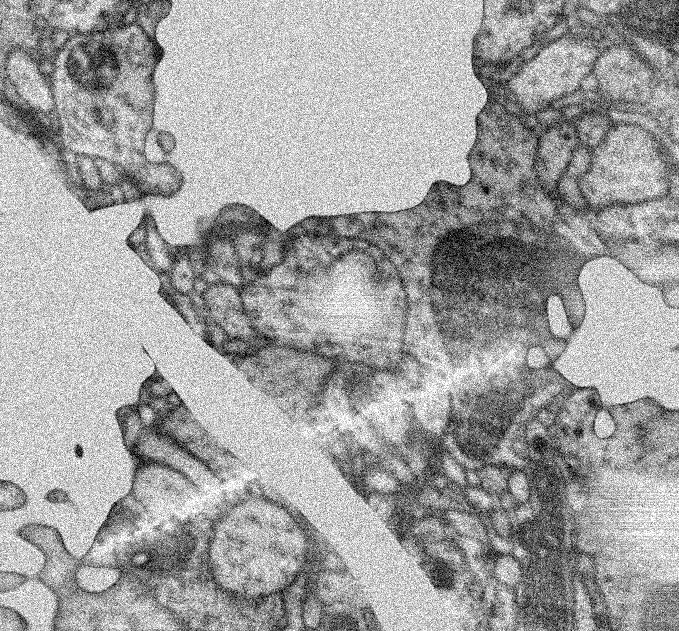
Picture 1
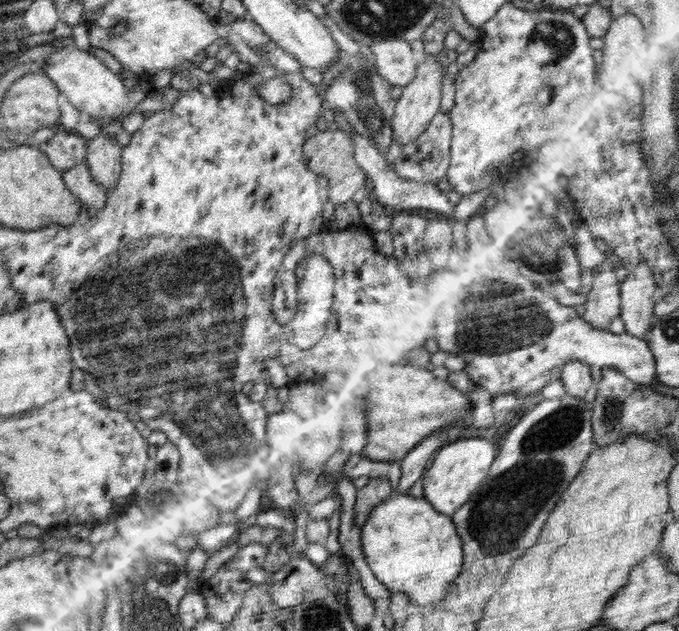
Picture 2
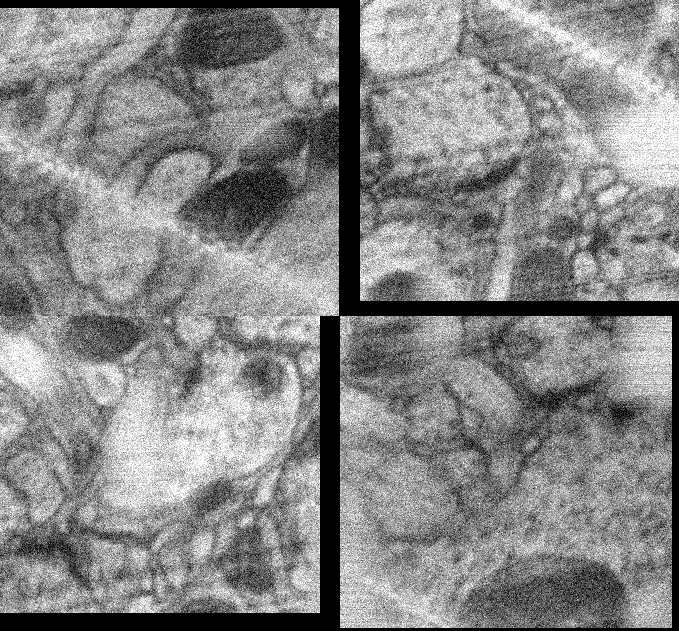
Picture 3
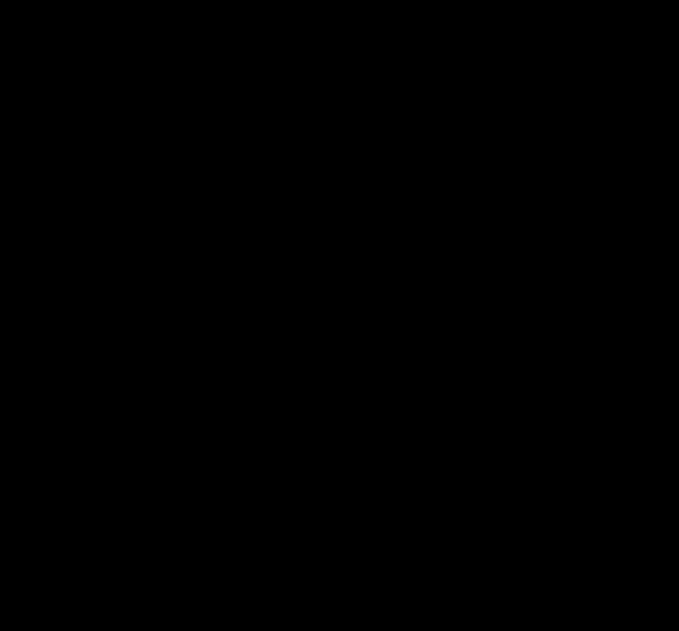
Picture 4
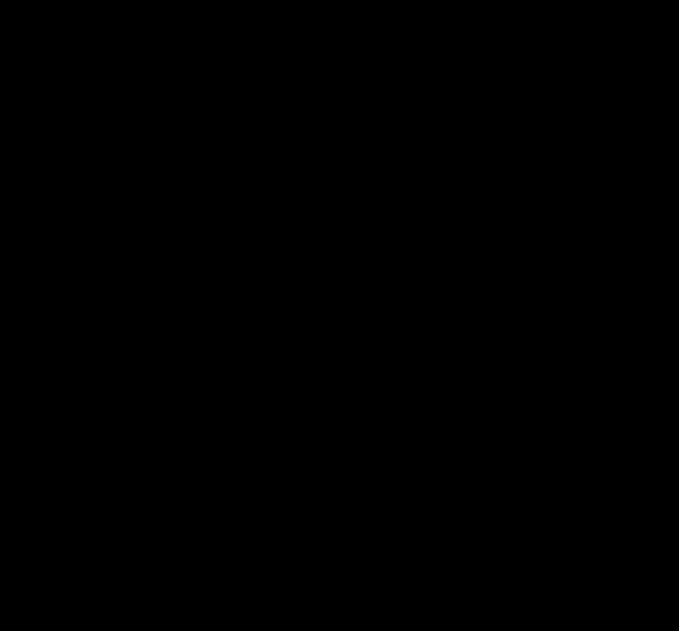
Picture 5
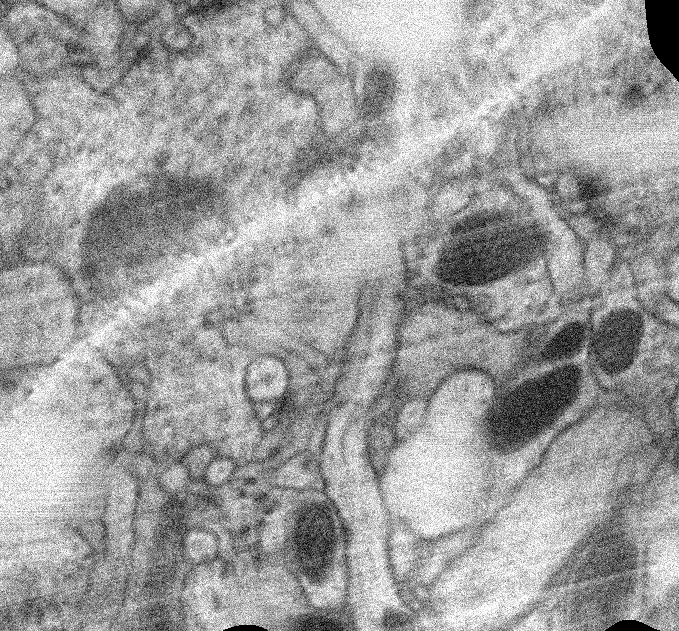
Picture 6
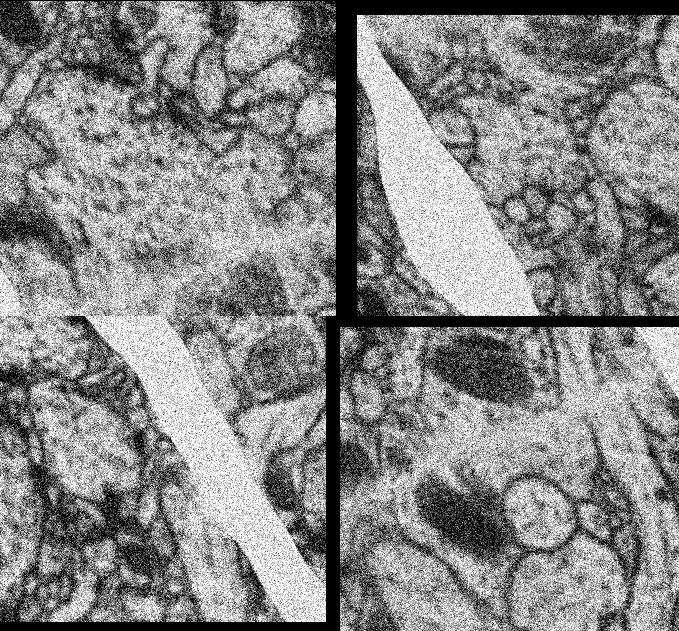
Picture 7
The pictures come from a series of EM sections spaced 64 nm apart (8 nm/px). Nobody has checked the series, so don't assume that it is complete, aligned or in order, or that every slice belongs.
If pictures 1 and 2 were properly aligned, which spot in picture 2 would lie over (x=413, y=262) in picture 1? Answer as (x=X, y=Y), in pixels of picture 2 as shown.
(x=257, y=271)

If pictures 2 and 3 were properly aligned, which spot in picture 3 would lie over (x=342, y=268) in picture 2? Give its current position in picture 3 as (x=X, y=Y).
(x=38, y=588)

